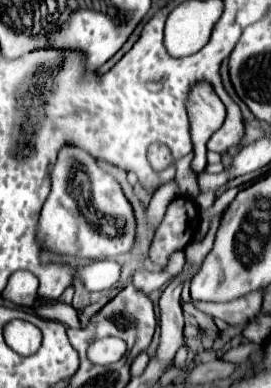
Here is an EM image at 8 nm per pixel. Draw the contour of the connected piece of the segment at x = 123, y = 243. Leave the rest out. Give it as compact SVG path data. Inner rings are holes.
M63 145L57 161L51 171L51 193L43 205L41 217L39 217L39 241L41 245L49 247L57 253L67 255L79 255L87 259L101 259L101 257L115 257L129 253L135 243L137 235L137 221L131 207L131 201L125 197L119 181L103 169L103 165L93 159L85 149L75 145Z

